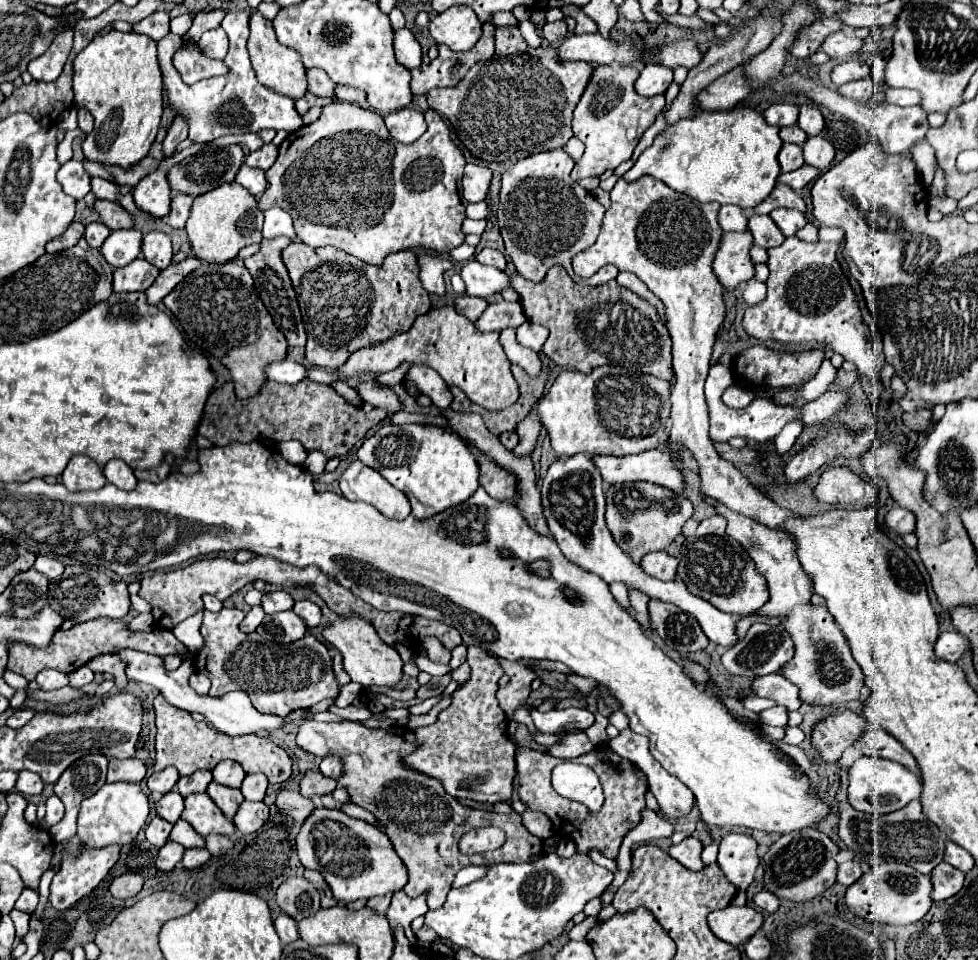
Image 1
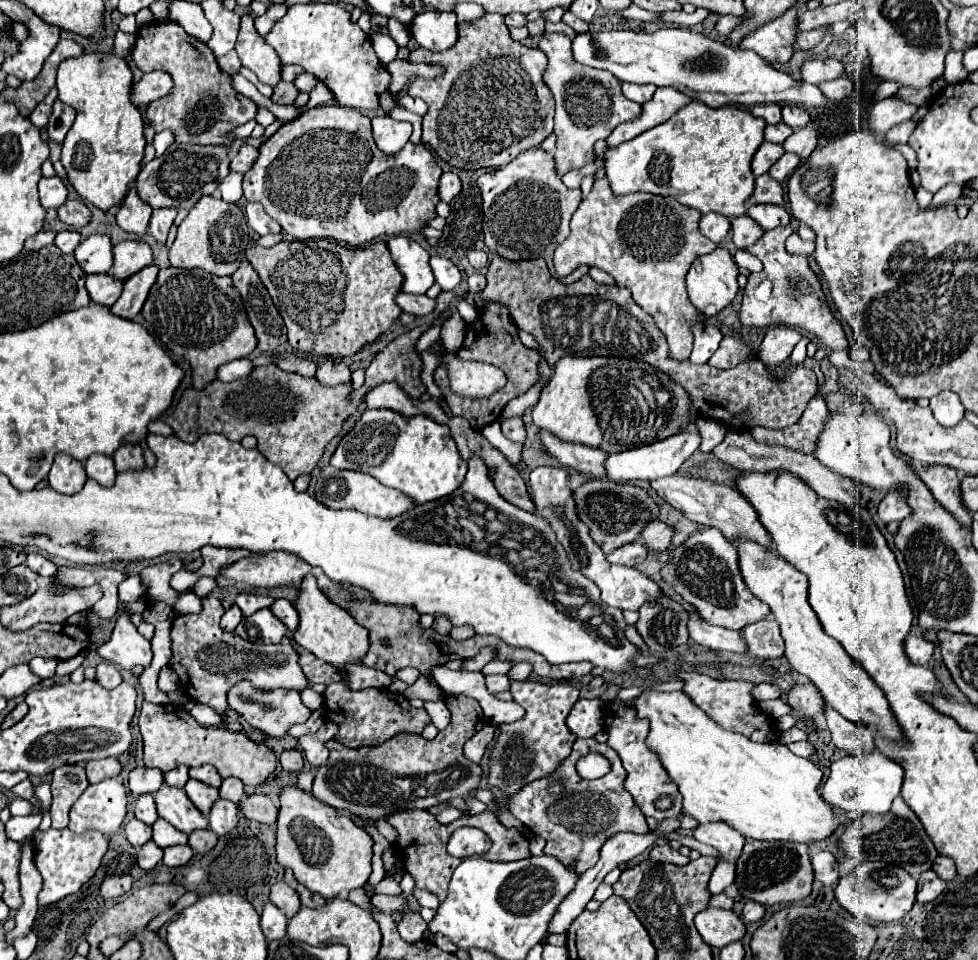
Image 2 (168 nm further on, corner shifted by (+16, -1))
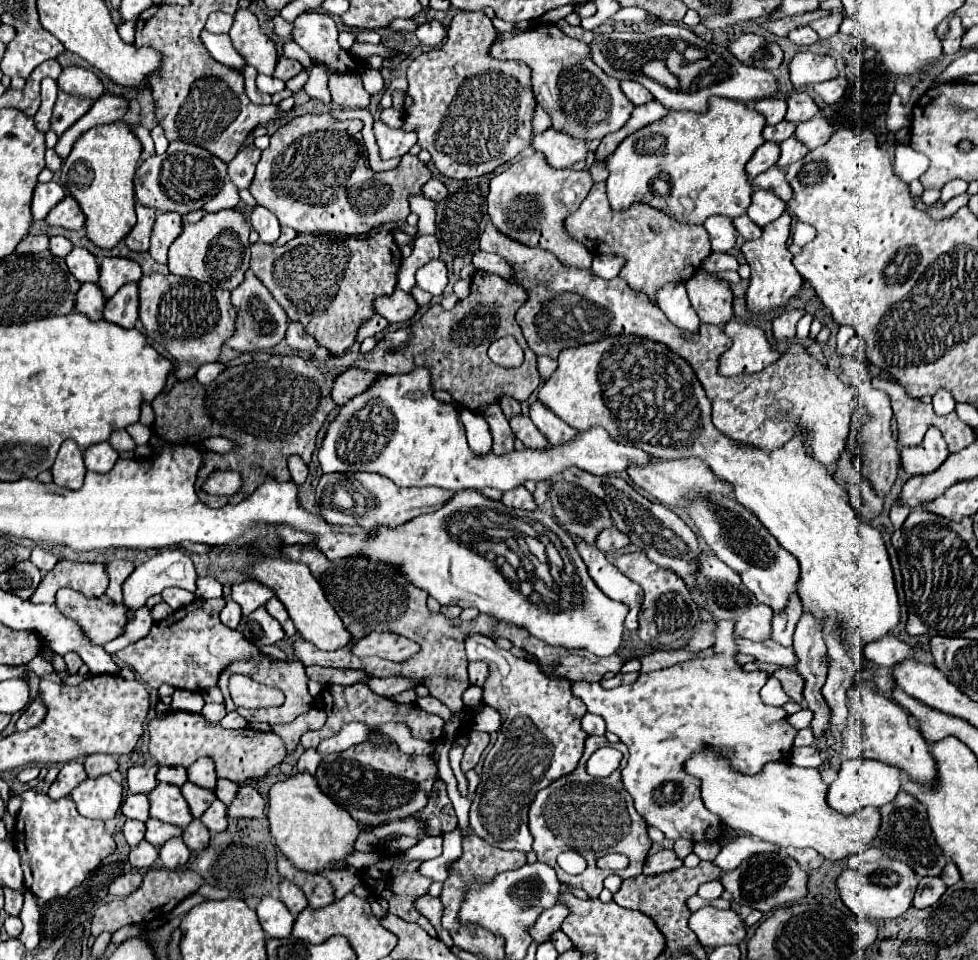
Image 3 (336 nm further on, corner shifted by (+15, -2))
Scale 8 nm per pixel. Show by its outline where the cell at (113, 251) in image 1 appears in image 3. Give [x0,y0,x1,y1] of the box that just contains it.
[65,248,99,282]

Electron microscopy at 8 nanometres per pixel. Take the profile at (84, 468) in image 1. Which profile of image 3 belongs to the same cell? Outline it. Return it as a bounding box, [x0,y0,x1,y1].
[51,440,87,490]

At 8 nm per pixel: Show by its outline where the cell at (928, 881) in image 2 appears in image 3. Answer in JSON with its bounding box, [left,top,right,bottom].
[913,876,947,908]

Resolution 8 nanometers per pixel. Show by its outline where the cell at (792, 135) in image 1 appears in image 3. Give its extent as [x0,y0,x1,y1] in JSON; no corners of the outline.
[763,120,795,144]

